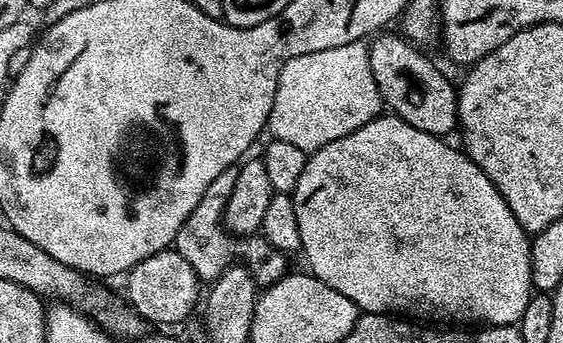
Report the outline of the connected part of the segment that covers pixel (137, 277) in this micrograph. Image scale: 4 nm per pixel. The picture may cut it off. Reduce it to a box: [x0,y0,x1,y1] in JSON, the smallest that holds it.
[125,247,200,325]

